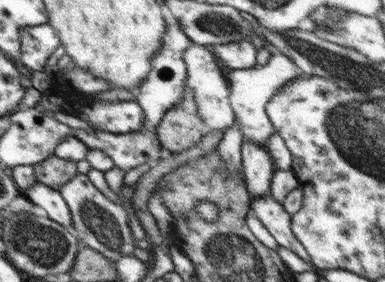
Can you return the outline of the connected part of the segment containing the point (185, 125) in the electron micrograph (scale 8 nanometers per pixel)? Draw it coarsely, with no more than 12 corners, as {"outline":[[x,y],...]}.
{"outline":[[193,89],[157,126],[161,147],[180,153],[204,141],[209,128]]}

